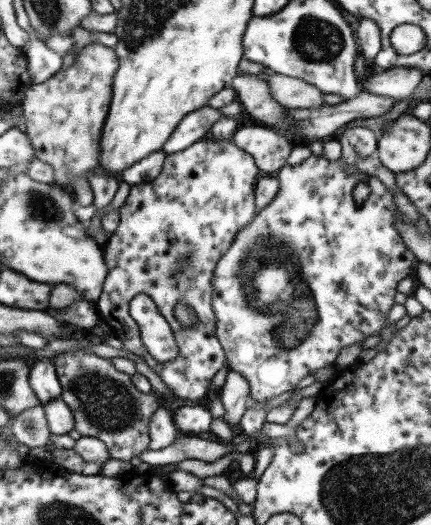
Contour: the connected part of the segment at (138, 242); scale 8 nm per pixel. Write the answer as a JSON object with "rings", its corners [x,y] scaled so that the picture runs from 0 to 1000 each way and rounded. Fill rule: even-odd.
{"rings":[[[487,259],[469,263],[452,272],[445,272],[434,284],[406,291],[387,291],[381,303],[381,314],[371,331],[353,345],[350,350],[313,350],[304,354],[302,368],[290,381],[290,387],[274,396],[278,406],[278,419],[271,438],[255,450],[251,461],[239,469],[241,495],[248,503],[253,520],[241,531],[239,554],[234,556],[232,568],[223,573],[225,592],[232,600],[232,611],[244,613],[244,619],[253,623],[253,638],[267,642],[267,646],[281,646],[285,653],[285,665],[323,676],[336,691],[360,709],[378,730],[392,737],[392,741],[406,749],[411,758],[420,760],[466,760],[471,752],[483,747],[487,726],[499,718],[503,707],[513,707],[520,699],[529,699],[529,688],[510,655],[510,650],[499,638],[501,608],[497,592],[492,590],[492,531],[503,499],[520,488],[520,482],[531,474],[531,469],[541,463],[550,446],[564,438],[592,413],[599,404],[599,394],[589,385],[589,364],[596,343],[601,339],[601,320],[594,316],[589,303],[555,284],[541,270],[538,265],[524,265],[522,269],[499,269]],[[318,560],[341,560],[364,581],[367,590],[378,598],[378,604],[390,611],[390,617],[399,623],[408,655],[413,657],[413,674],[404,686],[397,688],[364,688],[334,659],[329,646],[325,644],[325,627],[316,611],[299,600],[299,575]],[[413,577],[427,577],[439,585],[445,585],[450,598],[457,602],[455,617],[439,623],[425,623],[422,615],[408,606],[404,598],[404,585]]]}

